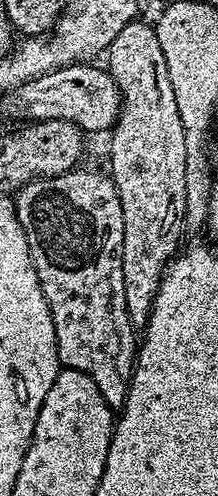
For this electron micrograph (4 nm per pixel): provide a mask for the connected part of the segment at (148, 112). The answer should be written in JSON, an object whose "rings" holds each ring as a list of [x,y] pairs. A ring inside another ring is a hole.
{"rings":[[[143,22],[125,25],[105,52],[105,69],[113,77],[119,96],[123,98],[119,119],[109,132],[109,174],[115,182],[117,197],[121,197],[121,221],[125,221],[121,245],[125,309],[131,326],[136,329],[146,327],[167,265],[181,250],[186,215],[185,131],[177,111],[173,84],[169,81],[164,51],[154,26]]]}

